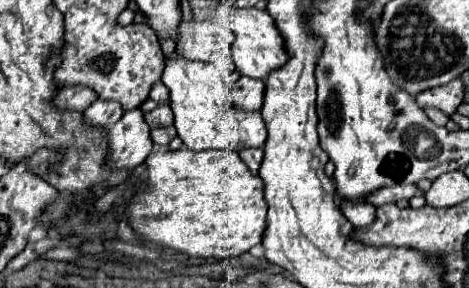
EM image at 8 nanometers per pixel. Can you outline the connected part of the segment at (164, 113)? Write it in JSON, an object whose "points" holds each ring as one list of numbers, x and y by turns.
{"points":[[168,105,156,107,156,109,150,111,150,113,144,113,144,119,146,119,146,123,150,125,150,129,174,125,174,115,172,115,172,109,170,109]]}

